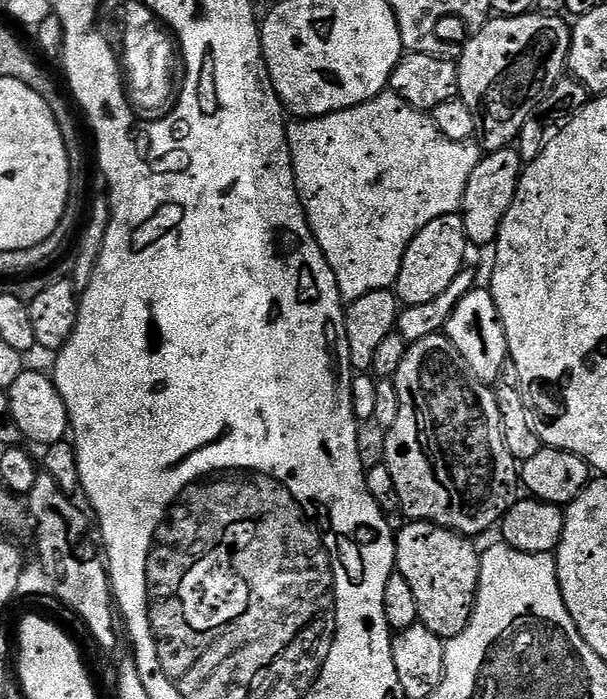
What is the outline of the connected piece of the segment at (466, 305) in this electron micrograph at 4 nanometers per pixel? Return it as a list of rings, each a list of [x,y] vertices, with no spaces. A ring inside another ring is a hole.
[[[473,287],[472,291],[460,299],[458,306],[448,319],[446,335],[450,338],[450,342],[454,342],[469,373],[489,386],[495,385],[495,380],[499,378],[504,364],[506,368],[510,357],[506,330],[500,321],[498,306],[487,287]]]

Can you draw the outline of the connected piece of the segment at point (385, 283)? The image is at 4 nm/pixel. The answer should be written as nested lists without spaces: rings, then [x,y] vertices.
[[[391,90],[375,96],[370,102],[347,108],[341,112],[331,112],[328,116],[300,118],[289,123],[288,145],[292,151],[296,188],[300,191],[300,200],[304,203],[304,213],[308,215],[308,224],[312,227],[312,233],[318,246],[322,246],[322,254],[326,254],[326,262],[330,262],[330,266],[334,270],[334,278],[338,282],[341,297],[348,302],[362,298],[374,290],[391,289],[395,285],[402,270],[404,255],[412,239],[430,222],[434,222],[434,218],[450,216],[461,211],[464,191],[470,182],[470,176],[474,174],[474,170],[482,159],[481,145],[475,139],[454,142],[450,138],[446,138],[446,134],[442,134],[442,130],[438,130],[438,126],[433,122],[429,113],[418,111]]]

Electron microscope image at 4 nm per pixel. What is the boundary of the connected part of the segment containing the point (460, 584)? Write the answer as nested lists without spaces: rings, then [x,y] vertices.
[[[423,522],[405,523],[405,528],[395,533],[394,545],[396,548],[396,566],[395,571],[402,577],[406,578],[406,582],[410,582],[410,590],[414,590],[414,600],[418,602],[418,620],[419,623],[425,624],[434,634],[438,634],[440,639],[447,642],[453,640],[458,634],[462,634],[462,630],[466,630],[466,626],[472,617],[472,608],[476,605],[476,587],[480,581],[480,552],[475,548],[471,539],[465,538],[457,533],[450,531],[448,528],[438,528],[435,524],[426,524]]]

